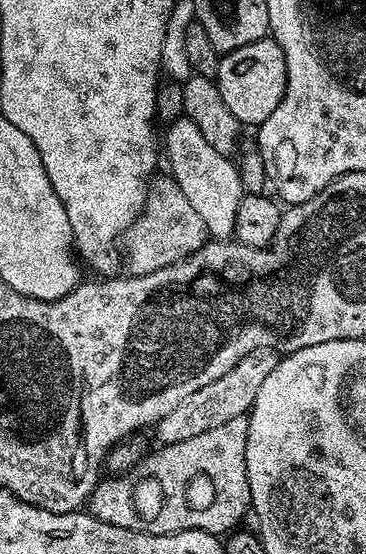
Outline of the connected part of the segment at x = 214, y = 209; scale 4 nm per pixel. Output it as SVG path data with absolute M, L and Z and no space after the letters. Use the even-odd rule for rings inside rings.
M181 118L167 124L162 135L162 151L168 154L168 167L173 181L182 189L186 201L202 217L209 236L216 241L228 241L233 238L235 218L238 214L239 203L246 194L240 180L240 168L229 156L218 153L202 137L198 125L194 121Z

